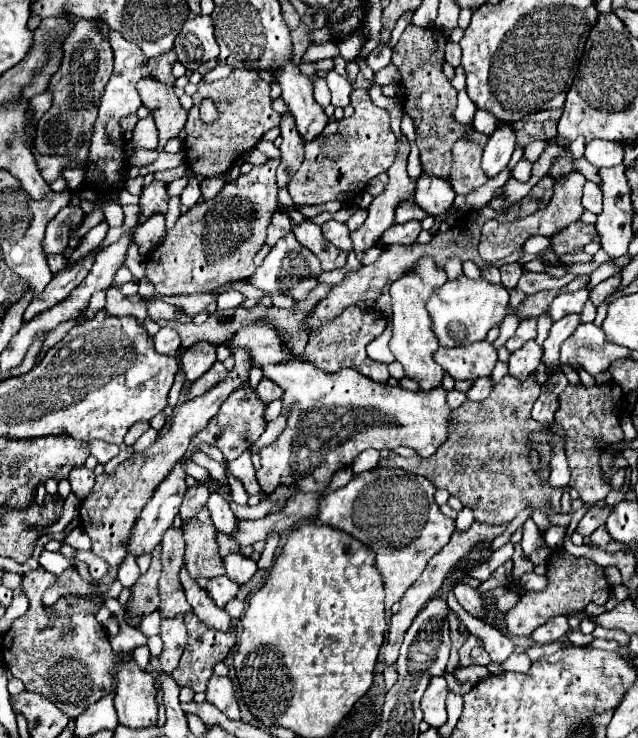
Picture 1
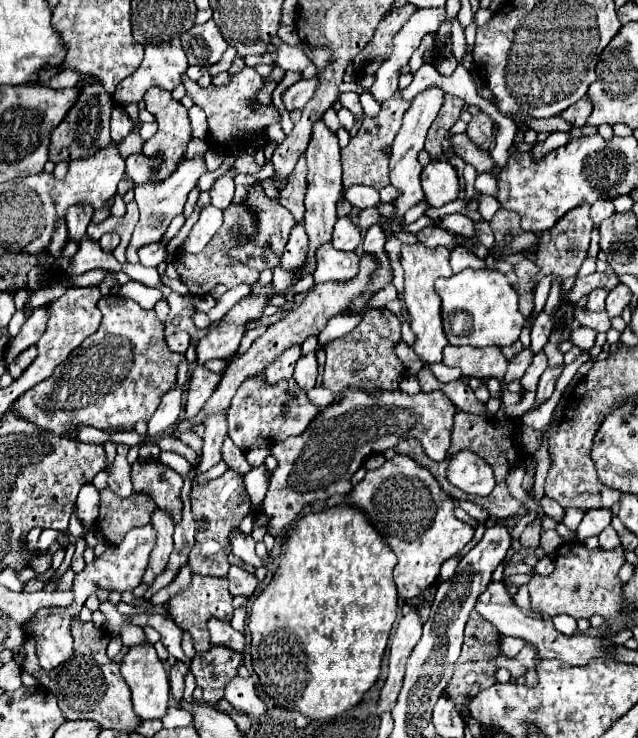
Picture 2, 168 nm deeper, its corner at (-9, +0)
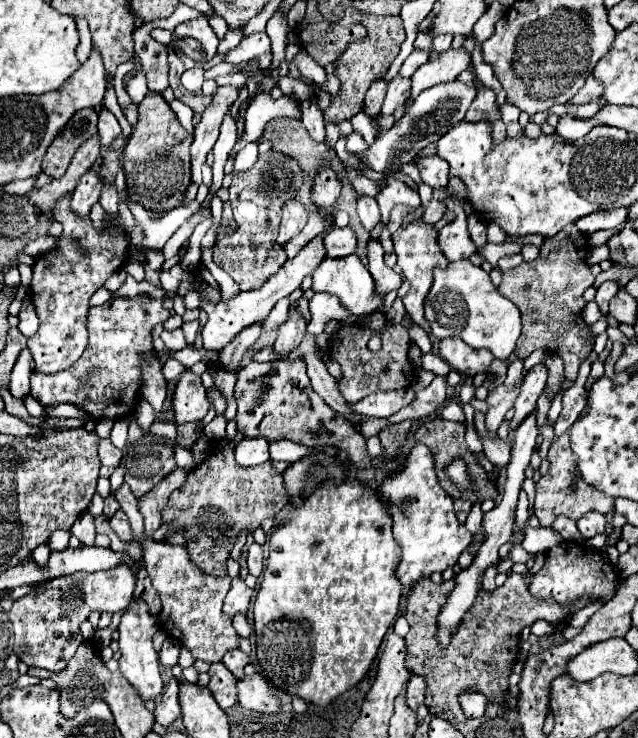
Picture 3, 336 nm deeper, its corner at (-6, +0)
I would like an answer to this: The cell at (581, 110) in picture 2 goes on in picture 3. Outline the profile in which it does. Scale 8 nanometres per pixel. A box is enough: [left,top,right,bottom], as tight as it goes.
[572,76,604,104]

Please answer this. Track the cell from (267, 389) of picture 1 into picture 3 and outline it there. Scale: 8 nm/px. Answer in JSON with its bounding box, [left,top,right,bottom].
[274,310,306,356]

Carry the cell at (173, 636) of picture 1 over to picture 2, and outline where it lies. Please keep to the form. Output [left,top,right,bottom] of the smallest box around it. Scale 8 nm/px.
[169,660,189,700]

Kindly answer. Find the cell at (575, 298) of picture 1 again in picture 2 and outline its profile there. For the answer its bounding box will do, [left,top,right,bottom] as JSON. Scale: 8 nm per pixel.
[585,290,607,310]

